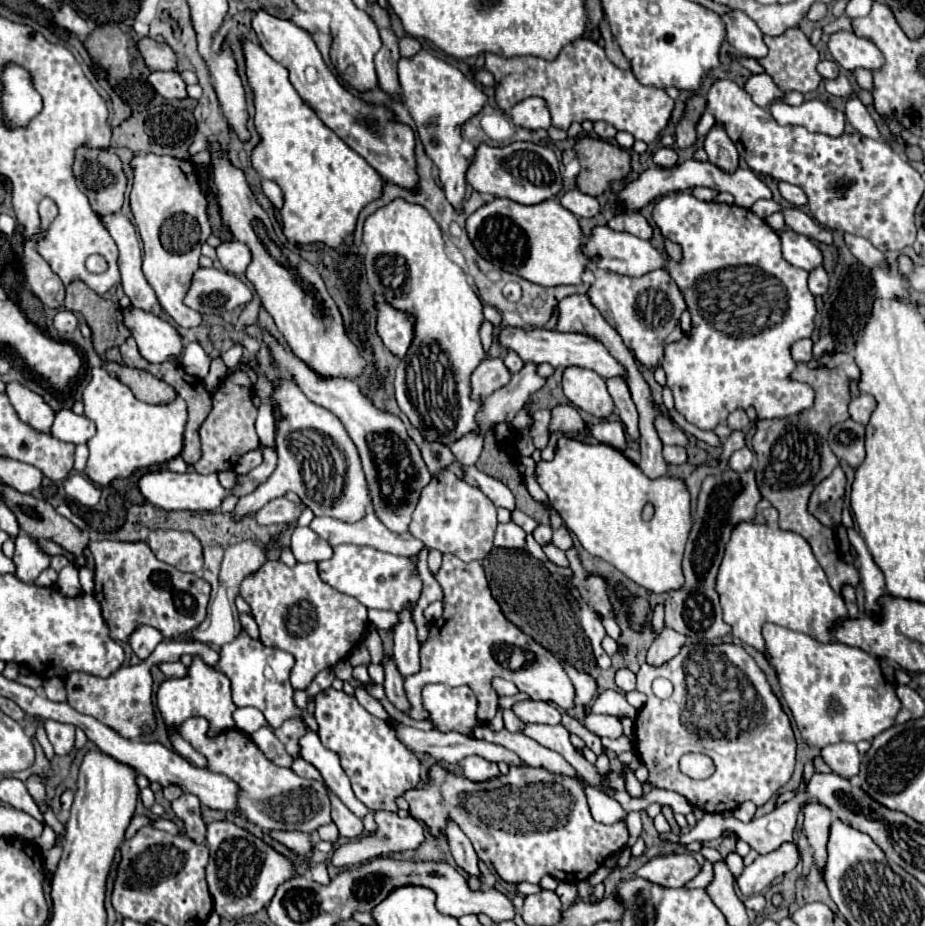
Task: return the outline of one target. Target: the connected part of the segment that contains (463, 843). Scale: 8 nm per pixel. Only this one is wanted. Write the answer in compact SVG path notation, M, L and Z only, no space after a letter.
M448 824L448 830L446 830L446 836L448 836L448 844L450 844L450 850L452 850L452 856L456 860L456 864L468 872L470 876L476 876L482 880L482 872L478 868L478 858L476 858L476 852L470 844L470 840L462 834L462 830L456 826L456 824Z

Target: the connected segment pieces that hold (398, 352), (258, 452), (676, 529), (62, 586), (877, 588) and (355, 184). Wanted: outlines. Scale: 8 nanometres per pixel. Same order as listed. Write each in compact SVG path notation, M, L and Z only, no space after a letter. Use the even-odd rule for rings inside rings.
M374 302L374 306L378 306L378 336L394 356L404 358L410 342L414 340L414 318L410 318L410 314L402 314L402 310L394 310L390 302Z
M258 446L258 448L254 448L254 450L250 450L250 452L246 452L242 458L240 458L240 462L236 464L236 472L238 474L246 474L250 468L254 468L254 466L258 466L262 462L262 446Z
M558 438L554 460L538 462L536 480L540 488L548 494L548 500L554 506L554 510L562 516L568 530L576 534L586 552L610 562L630 580L634 580L650 592L662 594L682 588L684 578L680 562L692 528L690 492L682 478L666 474L662 478L652 480L620 450L614 450L608 444L584 444L576 438ZM648 502L654 506L654 516L650 522L642 520L642 508Z
M72 564L64 566L64 568L60 570L60 574L58 574L56 586L58 586L58 590L60 590L62 594L66 594L66 596L78 596L78 594L82 592L80 582L78 582L78 568L72 566Z
M855 529L847 530L848 539L852 542L852 546L856 548L858 554L858 564L860 564L860 576L864 582L864 594L866 594L866 608L868 612L878 614L878 604L876 600L886 592L884 590L884 574L880 572L880 568L874 564L864 540L860 538L860 534Z
M242 38L242 52L256 108L254 126L260 134L260 142L252 150L252 166L262 178L274 180L284 194L282 234L294 246L322 242L338 248L356 228L360 210L380 196L384 180L316 116L290 84L288 70L272 60L258 42Z

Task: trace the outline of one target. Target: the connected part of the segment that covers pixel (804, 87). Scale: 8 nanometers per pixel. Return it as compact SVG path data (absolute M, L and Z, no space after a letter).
M800 28L786 30L786 34L780 34L778 38L764 36L764 42L768 46L768 54L766 54L766 58L760 58L758 62L762 64L764 72L770 74L782 90L786 90L786 92L796 90L796 92L802 92L802 94L816 90L816 86L822 80L822 76L816 70L820 56L818 56L818 50L810 44L810 40L804 36L804 32Z

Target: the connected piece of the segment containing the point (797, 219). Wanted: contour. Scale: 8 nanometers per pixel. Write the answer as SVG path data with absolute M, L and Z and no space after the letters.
M786 208L784 218L786 218L788 228L792 228L794 232L810 236L810 238L814 238L818 242L824 242L824 244L832 244L832 232L828 228L820 226L814 218L810 218L800 208Z

